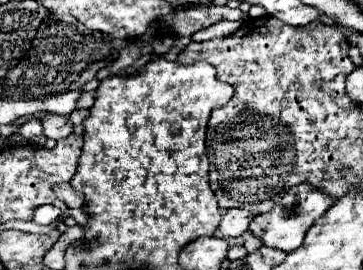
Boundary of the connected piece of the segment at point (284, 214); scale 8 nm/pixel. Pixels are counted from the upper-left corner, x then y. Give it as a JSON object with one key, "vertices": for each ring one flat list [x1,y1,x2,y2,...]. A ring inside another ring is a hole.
{"vertices":[[309,184,293,186,285,192,281,202,271,212,259,214,259,216,253,218,253,222,249,224,249,232,253,236,257,236,263,246,277,248,277,250,283,250,283,252,293,252,295,248,299,248,303,244,303,238,305,238,305,232,309,230,309,226,319,216,323,216,333,202,335,202,335,198,329,198,327,194,319,192,317,188,313,188]]}

